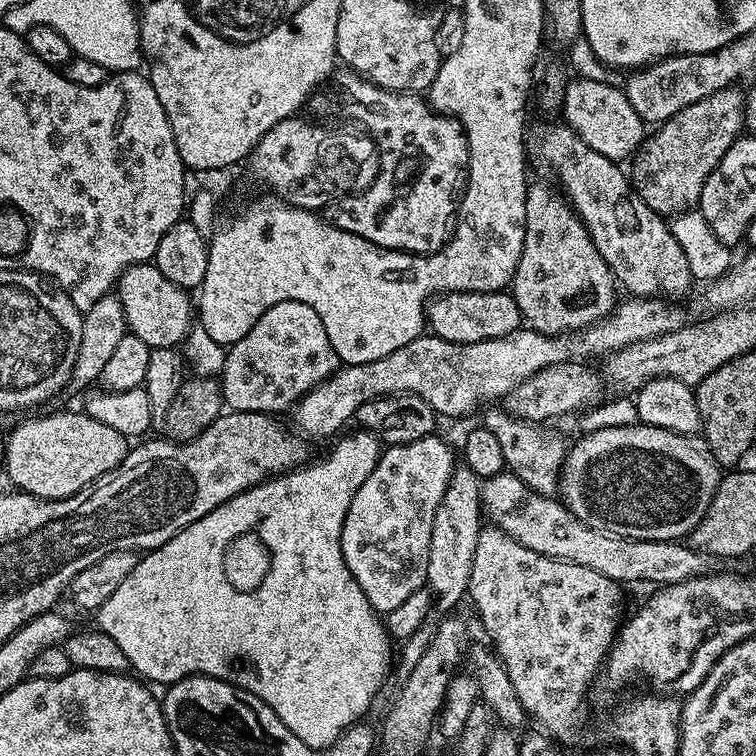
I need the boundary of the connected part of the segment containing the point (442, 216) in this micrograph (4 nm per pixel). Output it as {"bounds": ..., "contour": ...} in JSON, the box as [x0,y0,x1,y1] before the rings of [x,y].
{"bounds":[307,71,468,252],"contour":[[[340,71],[331,77],[332,93],[317,90],[308,97],[307,111],[310,110],[316,115],[313,117],[320,118],[325,104],[348,120],[361,120],[364,123],[363,131],[376,141],[376,146],[380,149],[380,169],[372,185],[364,189],[362,194],[335,201],[327,209],[327,219],[350,234],[358,234],[394,252],[437,252],[448,243],[450,225],[466,187],[468,139],[464,127],[453,116],[441,116],[440,113],[433,112],[427,99],[419,95],[411,92],[391,92],[371,84],[358,72]]]}

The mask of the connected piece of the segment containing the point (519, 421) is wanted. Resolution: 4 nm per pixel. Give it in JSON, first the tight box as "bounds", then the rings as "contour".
{"bounds":[482,406,566,497],"contour":[[[492,406],[488,410],[482,424],[492,431],[494,438],[498,438],[502,446],[505,469],[522,482],[526,482],[530,490],[543,496],[555,497],[560,487],[560,467],[564,465],[566,455],[566,443],[564,444],[563,438],[552,426],[545,426],[534,420],[523,420],[521,416],[514,416],[503,407]]]}

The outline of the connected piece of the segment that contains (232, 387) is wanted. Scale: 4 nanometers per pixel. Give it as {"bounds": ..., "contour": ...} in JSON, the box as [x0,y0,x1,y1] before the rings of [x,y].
{"bounds":[222,302,341,414],"contour":[[[278,302],[254,322],[246,338],[227,349],[222,373],[224,403],[233,412],[281,414],[341,367],[322,318],[302,302]]]}

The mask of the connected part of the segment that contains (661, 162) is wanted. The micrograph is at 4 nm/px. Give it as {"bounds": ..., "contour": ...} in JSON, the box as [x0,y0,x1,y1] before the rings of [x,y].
{"bounds":[630,87,746,218],"contour":[[[739,87],[723,88],[720,92],[710,94],[710,98],[702,98],[702,102],[694,102],[694,106],[686,106],[686,110],[678,110],[669,120],[663,121],[655,129],[656,132],[647,137],[631,161],[630,179],[633,188],[659,216],[675,218],[682,212],[691,212],[702,198],[702,186],[706,186],[706,178],[714,174],[718,162],[730,150],[734,141],[739,140],[746,128],[746,96],[739,92]]]}

